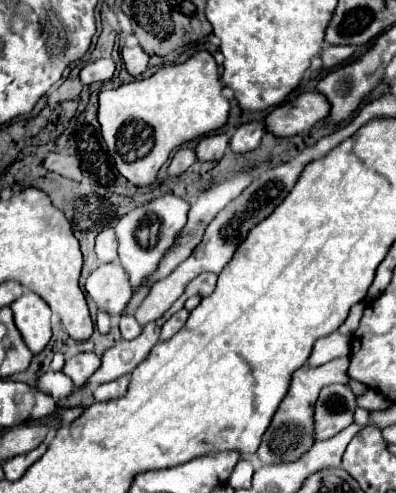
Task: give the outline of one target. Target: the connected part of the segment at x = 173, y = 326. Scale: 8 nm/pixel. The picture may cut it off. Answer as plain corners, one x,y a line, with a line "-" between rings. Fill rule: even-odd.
183,309
183,311
177,311
171,319
167,319
167,323
161,327
161,335
159,335
159,341
169,341
187,321
189,317
189,311

